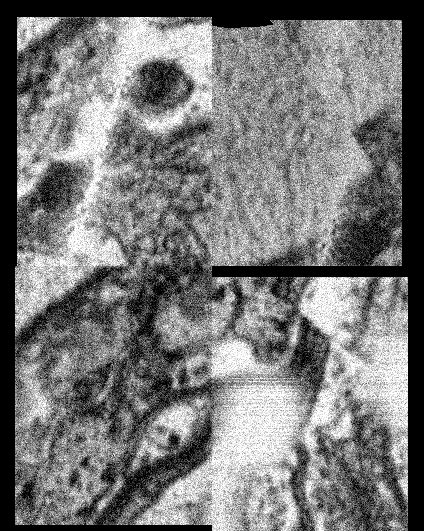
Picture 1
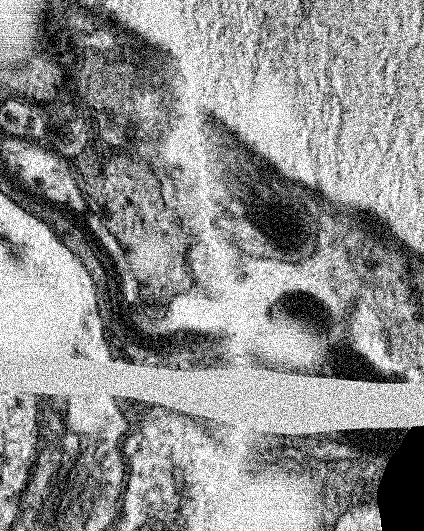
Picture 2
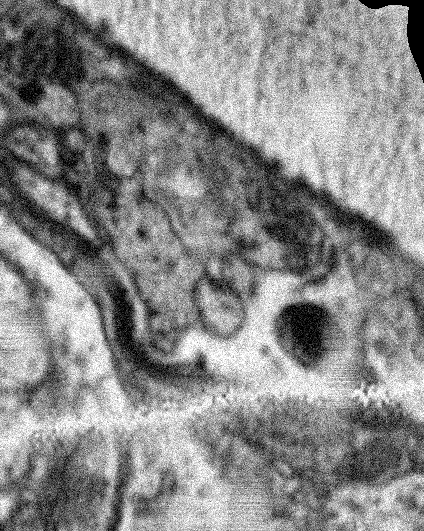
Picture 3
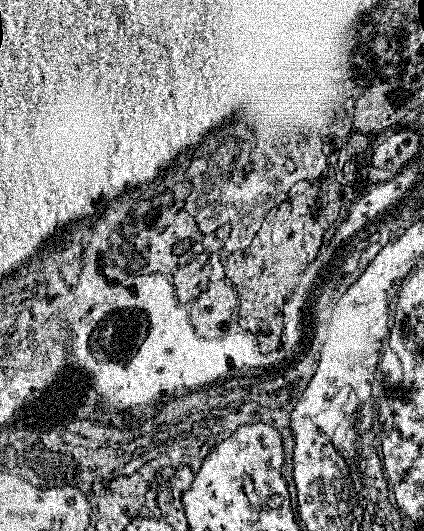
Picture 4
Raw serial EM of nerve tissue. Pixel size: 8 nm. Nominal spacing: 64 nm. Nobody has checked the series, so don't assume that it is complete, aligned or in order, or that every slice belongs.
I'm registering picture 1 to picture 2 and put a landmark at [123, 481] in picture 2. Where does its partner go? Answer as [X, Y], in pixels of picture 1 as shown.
[299, 492]

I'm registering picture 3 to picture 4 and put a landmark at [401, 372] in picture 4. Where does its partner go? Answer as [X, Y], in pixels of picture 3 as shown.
[30, 372]

